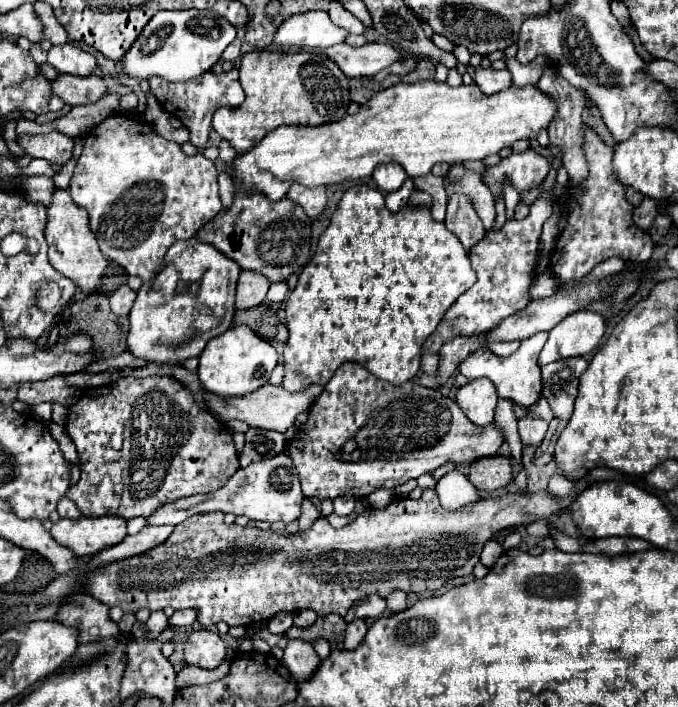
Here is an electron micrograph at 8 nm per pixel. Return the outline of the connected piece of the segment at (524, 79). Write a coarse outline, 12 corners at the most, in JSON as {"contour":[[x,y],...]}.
{"contour":[[548,57],[528,65],[520,65],[516,59],[506,59],[508,71],[514,75],[516,87],[536,85],[544,69],[548,67]]}

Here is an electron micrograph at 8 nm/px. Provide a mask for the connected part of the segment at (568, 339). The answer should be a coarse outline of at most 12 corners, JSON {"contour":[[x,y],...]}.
{"contour":[[576,311],[552,331],[538,357],[544,367],[598,347],[604,317]]}

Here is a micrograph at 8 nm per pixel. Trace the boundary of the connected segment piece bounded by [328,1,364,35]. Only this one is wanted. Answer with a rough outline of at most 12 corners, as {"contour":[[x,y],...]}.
{"contour":[[338,1],[330,5],[334,25],[350,35],[364,33],[364,25]]}

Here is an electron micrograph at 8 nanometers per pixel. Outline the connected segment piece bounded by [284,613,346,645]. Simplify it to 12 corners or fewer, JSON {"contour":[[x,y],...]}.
{"contour":[[336,613],[318,617],[314,625],[290,627],[286,639],[342,641],[346,621]]}

